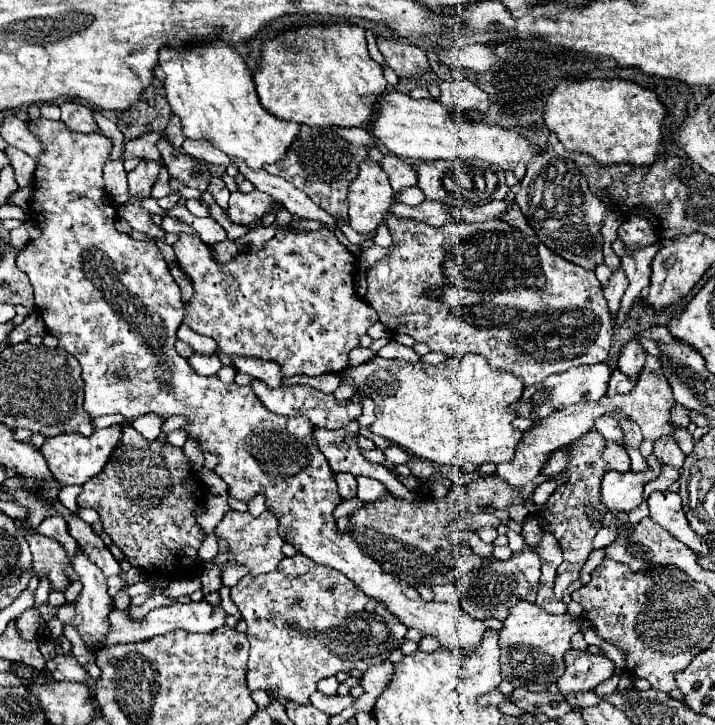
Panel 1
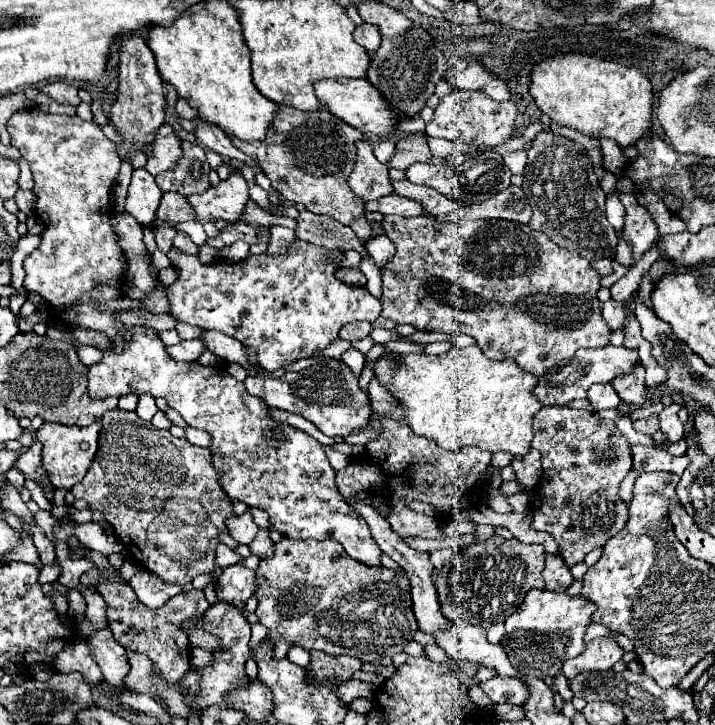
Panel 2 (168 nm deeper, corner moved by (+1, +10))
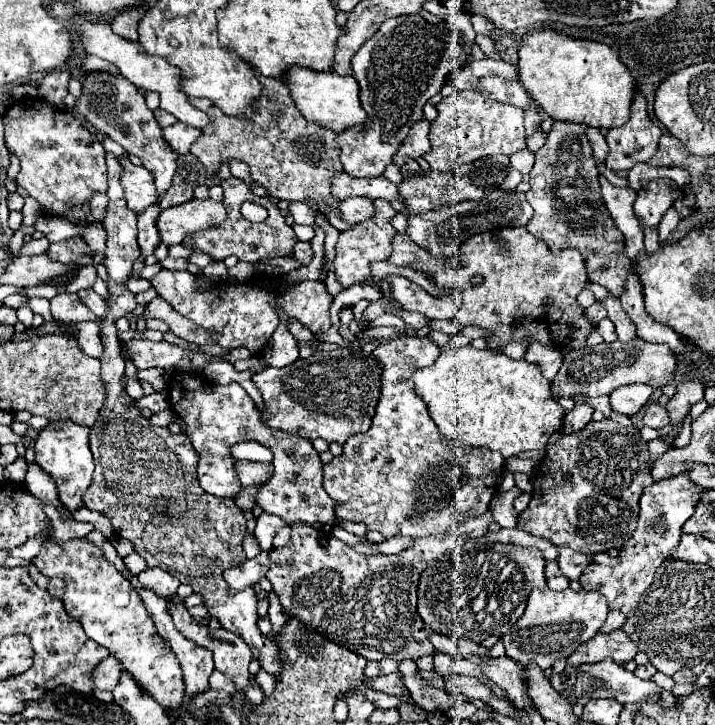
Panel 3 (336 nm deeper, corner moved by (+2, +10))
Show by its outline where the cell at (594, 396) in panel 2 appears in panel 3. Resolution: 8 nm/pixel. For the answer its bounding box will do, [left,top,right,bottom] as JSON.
[563,403,593,433]

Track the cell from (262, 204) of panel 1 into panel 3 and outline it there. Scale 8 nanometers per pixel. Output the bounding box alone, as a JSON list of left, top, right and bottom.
[157,199,227,245]

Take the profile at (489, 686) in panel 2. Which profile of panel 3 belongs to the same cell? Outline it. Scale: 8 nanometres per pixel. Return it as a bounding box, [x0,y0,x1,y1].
[444,675,495,703]

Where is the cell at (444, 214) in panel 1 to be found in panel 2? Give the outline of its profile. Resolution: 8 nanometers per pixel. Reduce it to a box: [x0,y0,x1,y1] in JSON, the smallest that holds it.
[364,195,424,217]

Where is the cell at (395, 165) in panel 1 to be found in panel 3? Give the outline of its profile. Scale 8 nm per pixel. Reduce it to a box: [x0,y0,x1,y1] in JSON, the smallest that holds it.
[393,119,431,167]

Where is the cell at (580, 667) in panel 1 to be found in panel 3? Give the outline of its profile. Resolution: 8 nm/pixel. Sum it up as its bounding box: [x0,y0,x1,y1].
[567,629,637,665]

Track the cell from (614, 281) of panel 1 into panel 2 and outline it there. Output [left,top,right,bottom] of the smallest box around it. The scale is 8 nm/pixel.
[602,299,624,331]

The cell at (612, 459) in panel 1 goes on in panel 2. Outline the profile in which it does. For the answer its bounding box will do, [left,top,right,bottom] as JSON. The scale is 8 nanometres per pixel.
[632,445,690,477]

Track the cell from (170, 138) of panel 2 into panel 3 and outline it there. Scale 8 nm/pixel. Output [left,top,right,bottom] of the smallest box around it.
[163,121,201,155]

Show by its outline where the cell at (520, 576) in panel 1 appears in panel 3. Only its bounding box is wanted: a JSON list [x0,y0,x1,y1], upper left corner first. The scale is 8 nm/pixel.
[417,541,545,643]

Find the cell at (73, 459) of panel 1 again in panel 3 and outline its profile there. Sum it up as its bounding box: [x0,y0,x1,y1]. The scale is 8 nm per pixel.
[35,421,95,511]

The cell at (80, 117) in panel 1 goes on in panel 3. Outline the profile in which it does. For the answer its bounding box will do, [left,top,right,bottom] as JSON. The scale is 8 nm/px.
[39,69,71,111]

